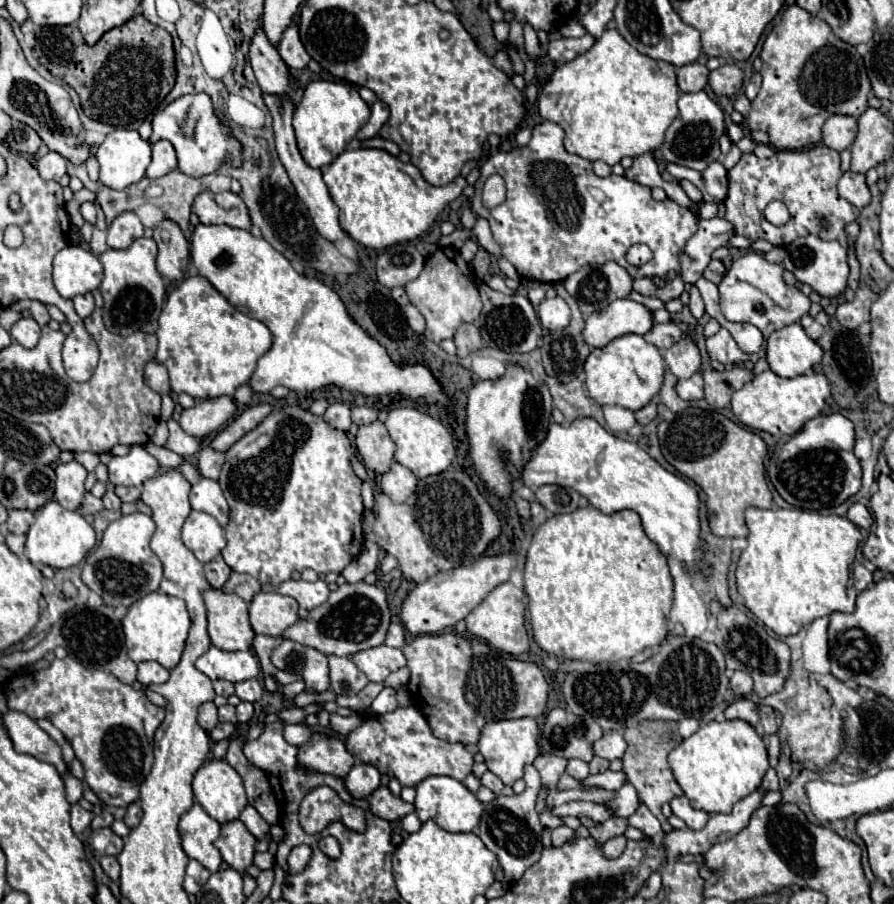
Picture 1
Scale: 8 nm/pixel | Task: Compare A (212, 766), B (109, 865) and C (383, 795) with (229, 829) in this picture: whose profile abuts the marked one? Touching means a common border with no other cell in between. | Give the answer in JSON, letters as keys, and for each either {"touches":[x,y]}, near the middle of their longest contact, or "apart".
{"A":{"touches":[230,820]},"B":"apart","C":"apart"}

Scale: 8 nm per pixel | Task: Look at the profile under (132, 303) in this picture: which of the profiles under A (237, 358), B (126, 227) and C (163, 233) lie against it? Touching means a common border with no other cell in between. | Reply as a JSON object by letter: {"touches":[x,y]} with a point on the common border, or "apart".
{"A":{"touches":[162,308]},"B":{"touches":[129,245]},"C":{"touches":[155,261]}}

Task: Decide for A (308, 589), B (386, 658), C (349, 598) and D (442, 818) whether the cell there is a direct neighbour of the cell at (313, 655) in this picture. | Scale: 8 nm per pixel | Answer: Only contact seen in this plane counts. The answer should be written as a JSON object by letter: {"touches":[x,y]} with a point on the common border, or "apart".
{"A":"apart","B":"apart","C":{"touches":[317,650]},"D":"apart"}

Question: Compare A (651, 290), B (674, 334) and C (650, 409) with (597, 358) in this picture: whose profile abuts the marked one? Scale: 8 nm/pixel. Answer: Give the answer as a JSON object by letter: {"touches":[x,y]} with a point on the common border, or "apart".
{"A":"apart","B":{"touches":[651,343]},"C":{"touches":[645,405]}}

